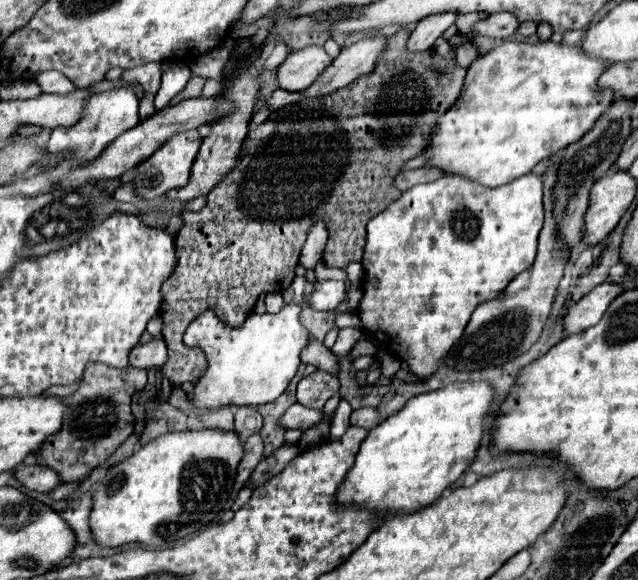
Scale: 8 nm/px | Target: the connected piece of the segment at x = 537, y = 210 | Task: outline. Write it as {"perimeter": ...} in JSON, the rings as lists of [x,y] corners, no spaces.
{"perimeter":[[[444,174],[442,178],[428,182],[428,184],[418,184],[410,190],[406,190],[396,202],[392,202],[384,212],[380,212],[378,216],[374,216],[368,222],[368,236],[366,236],[366,250],[362,256],[362,268],[364,268],[364,284],[362,284],[362,300],[356,308],[362,326],[374,336],[374,340],[378,342],[378,346],[386,352],[392,352],[394,356],[398,356],[400,360],[404,360],[410,368],[410,372],[414,372],[418,378],[428,378],[432,376],[438,366],[442,364],[442,360],[446,358],[448,350],[452,348],[452,344],[462,336],[474,308],[478,304],[482,304],[484,300],[492,300],[496,298],[508,284],[510,280],[528,270],[536,258],[536,246],[538,246],[538,234],[542,230],[544,224],[544,208],[542,208],[542,180],[540,176],[534,174],[524,174],[516,180],[512,180],[506,186],[498,186],[498,188],[484,188],[472,180],[460,178],[460,176],[450,176]]]}

